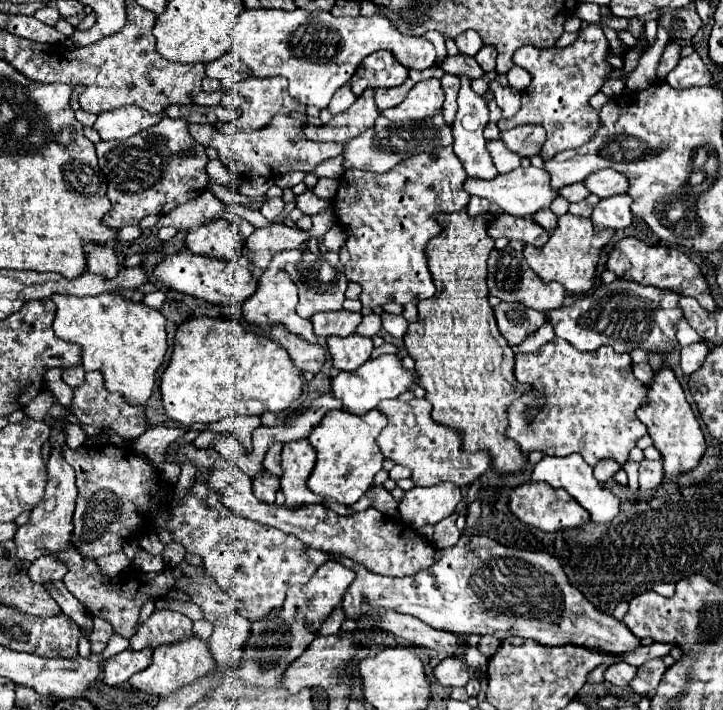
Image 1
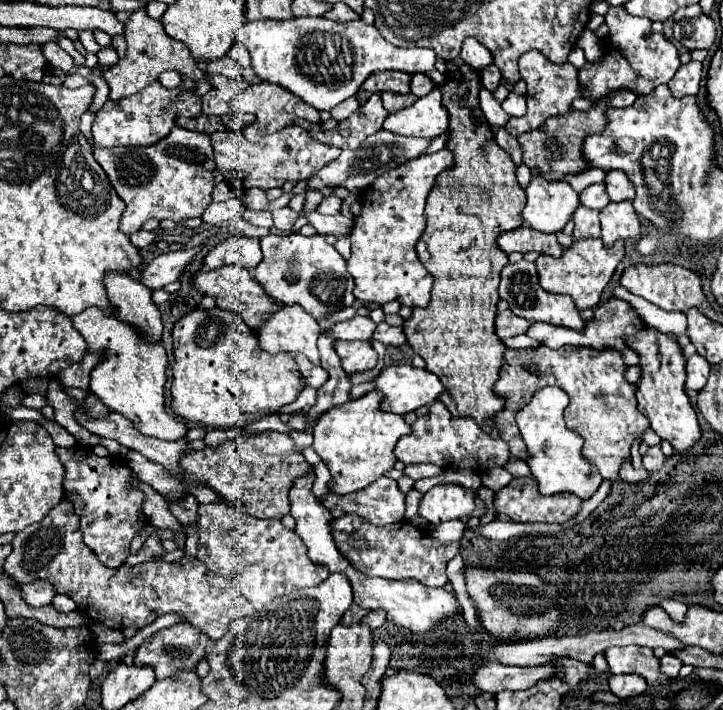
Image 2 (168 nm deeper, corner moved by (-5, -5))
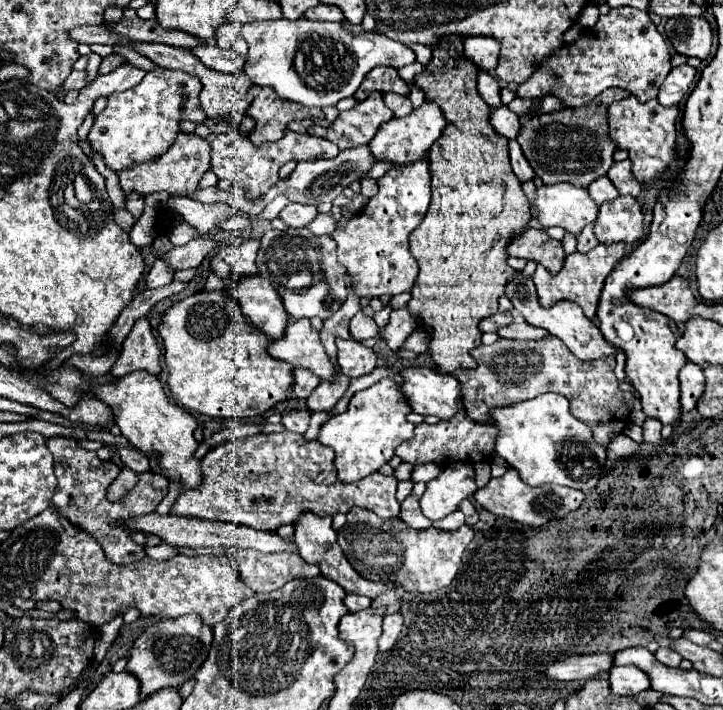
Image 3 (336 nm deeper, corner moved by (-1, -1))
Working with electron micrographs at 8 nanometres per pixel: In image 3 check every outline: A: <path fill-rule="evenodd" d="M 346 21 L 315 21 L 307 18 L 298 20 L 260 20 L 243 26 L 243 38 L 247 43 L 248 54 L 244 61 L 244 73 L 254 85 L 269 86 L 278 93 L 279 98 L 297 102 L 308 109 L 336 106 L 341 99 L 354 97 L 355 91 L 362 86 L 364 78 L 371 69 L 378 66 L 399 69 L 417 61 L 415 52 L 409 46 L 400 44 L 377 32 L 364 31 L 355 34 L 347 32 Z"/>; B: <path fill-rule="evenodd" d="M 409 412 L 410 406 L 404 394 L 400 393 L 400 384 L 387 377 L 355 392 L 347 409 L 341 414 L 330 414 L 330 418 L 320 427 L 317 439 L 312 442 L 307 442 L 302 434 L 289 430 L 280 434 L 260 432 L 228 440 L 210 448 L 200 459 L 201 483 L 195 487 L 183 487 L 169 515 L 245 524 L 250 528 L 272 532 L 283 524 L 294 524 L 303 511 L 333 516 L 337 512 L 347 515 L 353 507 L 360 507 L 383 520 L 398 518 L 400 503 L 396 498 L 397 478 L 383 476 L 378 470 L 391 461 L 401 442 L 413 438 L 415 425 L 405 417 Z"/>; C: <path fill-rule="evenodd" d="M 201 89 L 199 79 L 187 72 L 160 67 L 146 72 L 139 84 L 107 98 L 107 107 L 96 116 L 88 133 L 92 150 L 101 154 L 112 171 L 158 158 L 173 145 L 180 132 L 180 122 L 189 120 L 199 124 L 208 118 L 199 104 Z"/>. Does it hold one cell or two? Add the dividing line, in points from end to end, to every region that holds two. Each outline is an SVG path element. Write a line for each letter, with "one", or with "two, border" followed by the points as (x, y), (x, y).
A: one
B: two, border (315, 441), (333, 451), (335, 475), (344, 483), (357, 481), (378, 471)
C: one

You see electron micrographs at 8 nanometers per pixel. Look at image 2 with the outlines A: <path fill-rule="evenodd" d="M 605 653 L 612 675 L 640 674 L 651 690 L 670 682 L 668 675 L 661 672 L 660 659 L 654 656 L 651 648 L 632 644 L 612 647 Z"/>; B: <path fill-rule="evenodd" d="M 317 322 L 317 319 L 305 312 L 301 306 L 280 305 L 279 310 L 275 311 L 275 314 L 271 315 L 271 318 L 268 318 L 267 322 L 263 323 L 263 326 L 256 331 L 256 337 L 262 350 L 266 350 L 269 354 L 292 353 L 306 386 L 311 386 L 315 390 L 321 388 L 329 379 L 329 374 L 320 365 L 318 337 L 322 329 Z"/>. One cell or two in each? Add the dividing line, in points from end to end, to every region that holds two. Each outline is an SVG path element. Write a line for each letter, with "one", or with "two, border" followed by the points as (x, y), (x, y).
A: one
B: two, border (293, 354), (300, 352), (313, 363), (319, 365)

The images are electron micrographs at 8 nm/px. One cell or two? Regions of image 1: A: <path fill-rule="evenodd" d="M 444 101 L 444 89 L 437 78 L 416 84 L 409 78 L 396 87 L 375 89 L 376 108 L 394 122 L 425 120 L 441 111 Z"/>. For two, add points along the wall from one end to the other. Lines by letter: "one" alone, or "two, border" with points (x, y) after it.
A: two, border (414, 84), (397, 104), (380, 111)

